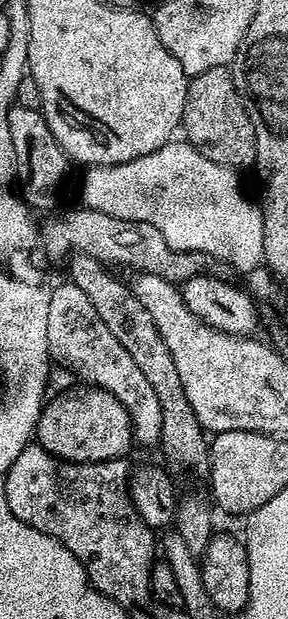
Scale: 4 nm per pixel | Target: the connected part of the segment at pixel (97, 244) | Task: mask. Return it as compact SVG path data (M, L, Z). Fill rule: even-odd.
M79 207L79 212L70 212L67 216L58 216L55 220L50 220L40 228L40 248L47 257L58 260L69 257L76 252L83 252L92 258L102 261L103 258L120 258L122 248L120 248L120 232L124 230L134 230L132 226L140 226L140 238L138 236L130 236L132 238L132 246L136 244L136 240L140 240L140 260L136 258L136 264L146 266L146 271L154 266L157 276L163 276L166 280L175 282L185 282L196 278L197 276L214 276L218 280L233 281L236 276L236 270L230 264L225 264L220 258L216 258L212 254L204 254L203 252L177 252L172 250L166 242L164 236L160 234L160 230L156 230L154 224L148 222L132 222L131 220L121 220L120 218L112 218L108 214L100 214L100 210L92 210L91 208ZM88 228L104 228L106 232L102 234L94 234L90 238Z

